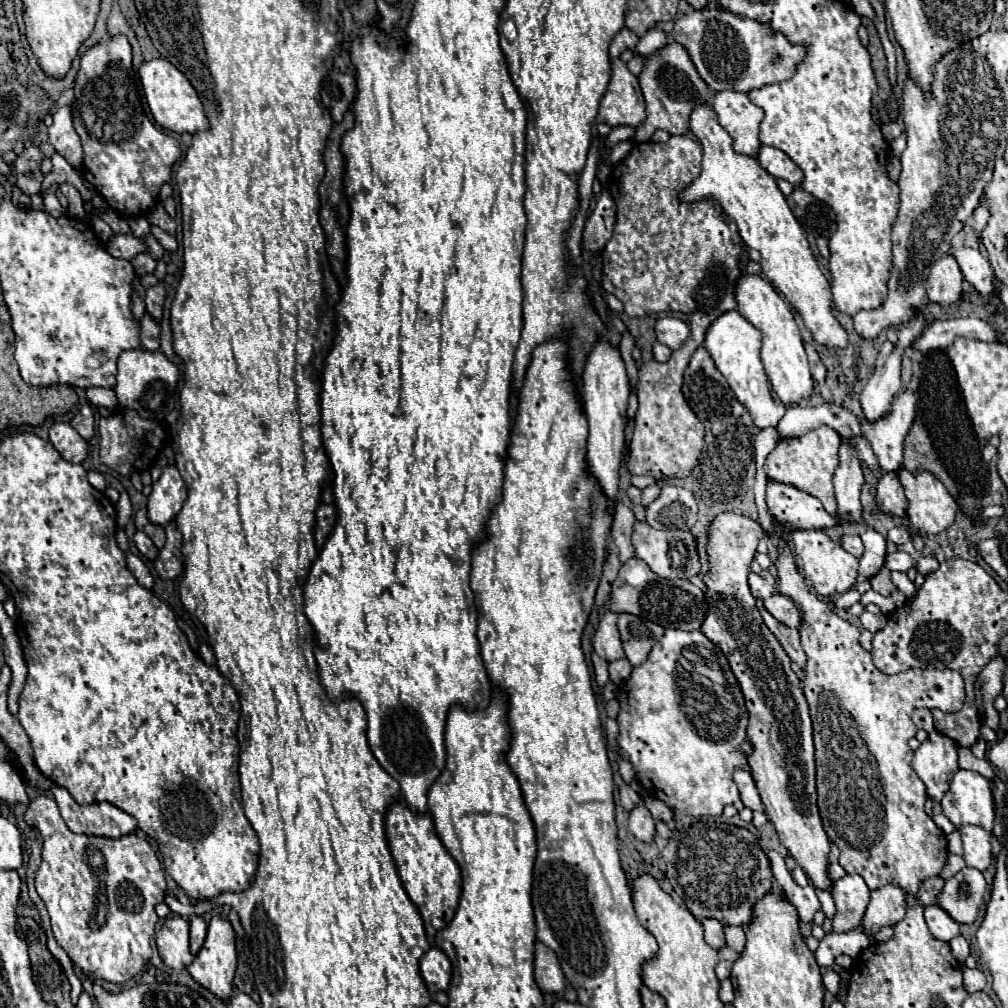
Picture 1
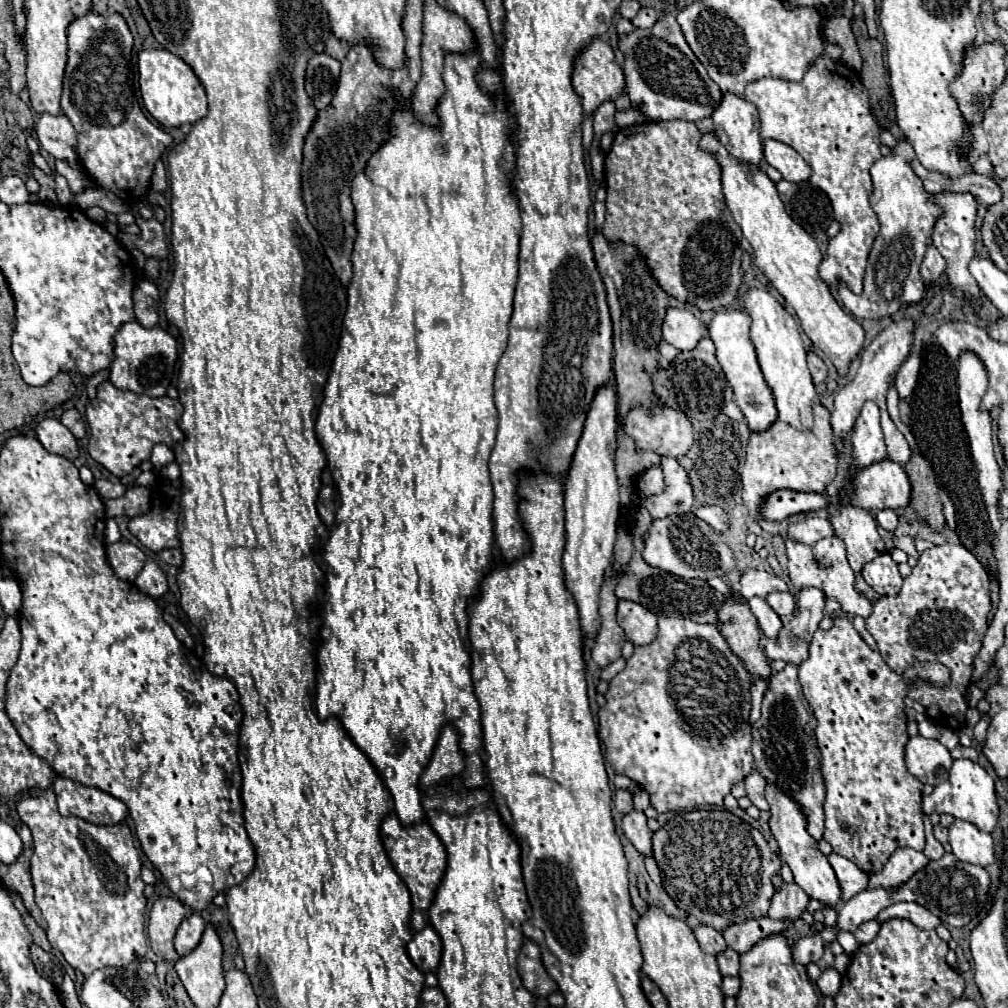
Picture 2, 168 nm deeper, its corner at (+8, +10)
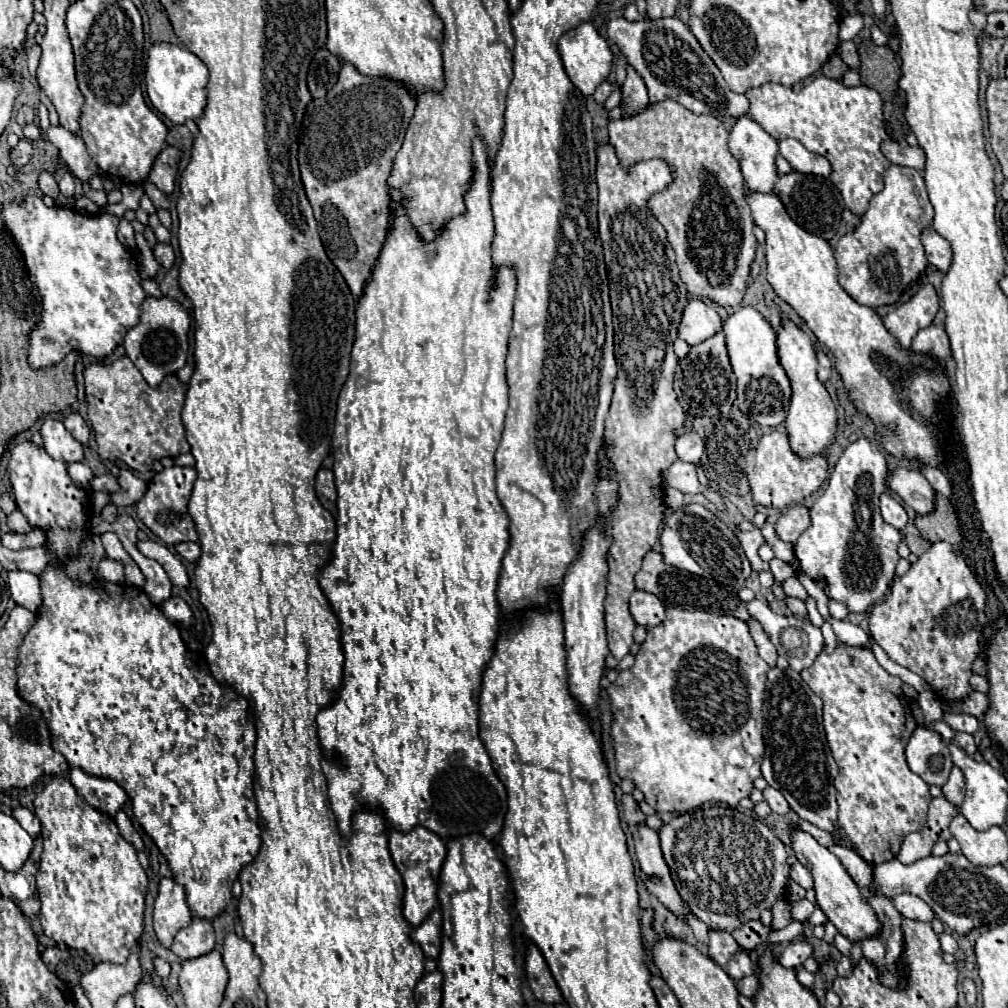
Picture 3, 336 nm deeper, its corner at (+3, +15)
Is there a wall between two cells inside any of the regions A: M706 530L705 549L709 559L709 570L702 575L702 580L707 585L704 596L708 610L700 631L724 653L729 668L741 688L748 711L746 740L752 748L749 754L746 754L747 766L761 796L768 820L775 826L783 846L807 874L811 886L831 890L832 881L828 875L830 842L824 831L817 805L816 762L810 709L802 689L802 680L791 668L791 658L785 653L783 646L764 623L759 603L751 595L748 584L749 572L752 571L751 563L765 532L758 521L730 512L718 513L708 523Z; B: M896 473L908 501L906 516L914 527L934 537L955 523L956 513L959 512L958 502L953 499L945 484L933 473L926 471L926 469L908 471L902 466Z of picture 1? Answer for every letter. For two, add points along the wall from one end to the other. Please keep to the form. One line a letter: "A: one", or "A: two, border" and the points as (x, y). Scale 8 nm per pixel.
A: one
B: one

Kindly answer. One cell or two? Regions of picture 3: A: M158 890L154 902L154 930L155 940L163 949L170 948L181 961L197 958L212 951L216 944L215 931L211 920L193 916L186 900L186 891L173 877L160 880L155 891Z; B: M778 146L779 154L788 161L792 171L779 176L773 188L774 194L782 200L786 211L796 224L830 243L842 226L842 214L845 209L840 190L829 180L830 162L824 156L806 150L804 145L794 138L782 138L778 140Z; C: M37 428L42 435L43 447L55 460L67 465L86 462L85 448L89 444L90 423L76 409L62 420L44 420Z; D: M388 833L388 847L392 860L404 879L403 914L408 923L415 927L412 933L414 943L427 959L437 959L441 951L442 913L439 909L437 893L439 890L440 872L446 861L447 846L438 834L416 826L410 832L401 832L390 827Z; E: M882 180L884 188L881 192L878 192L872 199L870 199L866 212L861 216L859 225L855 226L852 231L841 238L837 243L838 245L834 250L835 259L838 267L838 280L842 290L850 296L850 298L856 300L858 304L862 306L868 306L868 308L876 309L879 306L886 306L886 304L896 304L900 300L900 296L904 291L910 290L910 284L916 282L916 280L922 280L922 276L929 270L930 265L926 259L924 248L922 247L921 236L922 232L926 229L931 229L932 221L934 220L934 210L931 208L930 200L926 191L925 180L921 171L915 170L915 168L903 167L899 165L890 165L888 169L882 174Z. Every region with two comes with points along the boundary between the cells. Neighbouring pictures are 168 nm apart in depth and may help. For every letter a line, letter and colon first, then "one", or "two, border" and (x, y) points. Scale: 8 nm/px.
A: two, border (193, 916), (173, 937), (171, 948)
B: two, border (792, 171), (814, 173), (828, 177)
C: two, border (62, 420), (63, 425), (84, 446)
D: two, border (438, 909), (434, 909), (415, 927)
E: one

